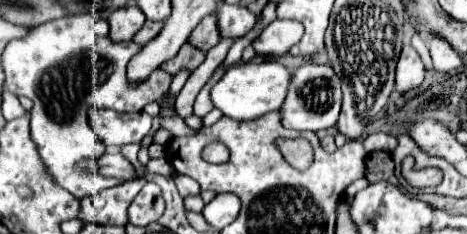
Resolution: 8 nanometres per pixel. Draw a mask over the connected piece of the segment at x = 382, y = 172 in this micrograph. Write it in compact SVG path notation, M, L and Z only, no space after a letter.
M388 152L368 154L368 158L366 158L366 178L370 182L388 180L392 184L398 184L396 176L394 176L394 162L392 162Z

